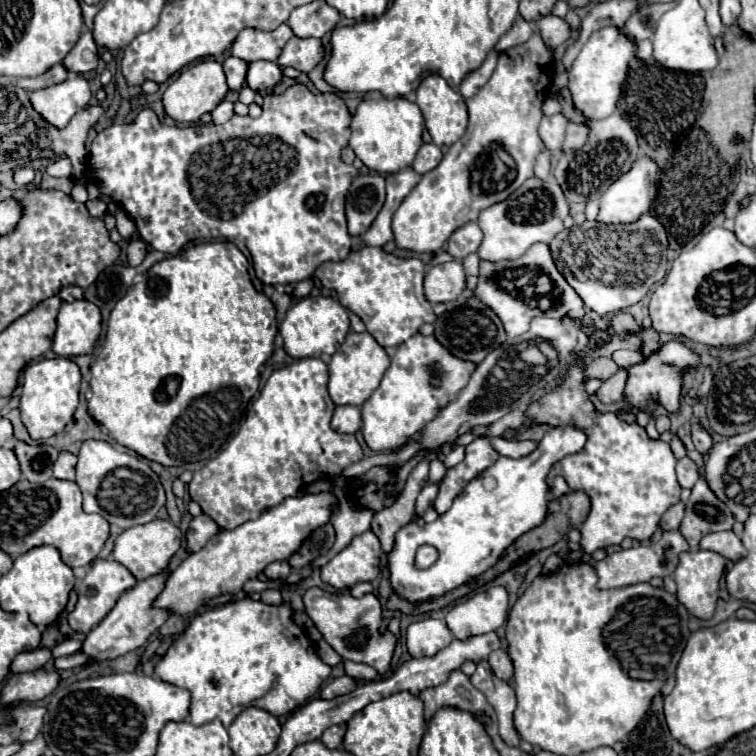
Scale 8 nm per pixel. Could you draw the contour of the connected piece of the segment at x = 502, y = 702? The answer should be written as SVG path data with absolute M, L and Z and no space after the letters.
M477 664L476 673L470 677L472 685L480 689L488 703L494 707L500 725L500 737L510 747L520 747L520 737L512 725L512 713L516 709L514 689L506 681L497 678L487 664Z

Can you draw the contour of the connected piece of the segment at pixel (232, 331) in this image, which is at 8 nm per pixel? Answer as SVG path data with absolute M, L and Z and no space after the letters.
M230 241L192 245L186 251L178 253L176 257L168 257L152 265L144 275L144 281L132 285L130 291L112 309L102 353L98 353L92 365L92 399L88 401L88 413L108 431L112 439L116 439L126 449L132 449L150 461L156 461L166 467L208 461L238 433L238 427L248 409L248 401L256 395L260 387L260 367L270 359L274 351L276 331L278 331L276 309L264 293L258 293L254 289L248 273L248 259L244 257L244 253Z

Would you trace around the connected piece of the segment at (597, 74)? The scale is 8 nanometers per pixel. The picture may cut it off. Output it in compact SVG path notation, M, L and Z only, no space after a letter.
M604 27L600 31L594 31L570 69L568 89L572 93L574 107L582 111L588 119L604 119L612 115L616 109L616 101L620 97L622 83L628 73L628 61L634 55L636 47L620 27Z

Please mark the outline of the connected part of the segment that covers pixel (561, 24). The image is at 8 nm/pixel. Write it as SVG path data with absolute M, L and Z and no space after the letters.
M548 15L548 17L542 17L542 21L536 23L540 33L542 33L542 39L546 41L546 45L550 45L552 49L556 49L558 45L566 43L572 35L570 31L570 25L562 19L562 17L556 17L556 15Z

